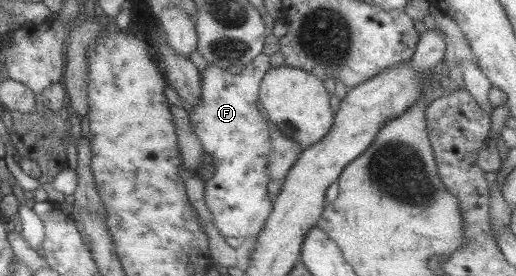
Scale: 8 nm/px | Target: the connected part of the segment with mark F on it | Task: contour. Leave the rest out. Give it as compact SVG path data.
M262 52L254 61L246 66L241 73L233 69L220 69L218 66L209 65L200 69L202 77L202 98L194 104L192 114L189 114L194 135L200 139L206 154L212 156L214 175L204 181L204 202L212 214L213 223L223 236L234 236L256 240L258 233L264 228L264 223L273 210L271 198L268 197L269 158L271 158L272 142L268 122L258 110L256 102L259 100L259 90L262 79L270 70L270 57Z

